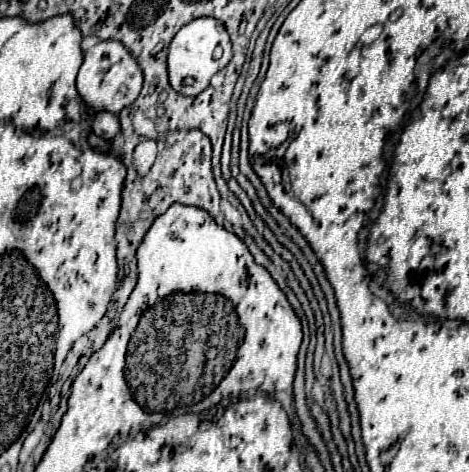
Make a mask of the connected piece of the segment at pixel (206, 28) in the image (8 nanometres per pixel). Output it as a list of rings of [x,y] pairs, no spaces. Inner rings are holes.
[[[200,17],[200,19],[194,19],[190,21],[188,25],[184,25],[176,37],[172,39],[170,43],[170,53],[168,53],[168,73],[170,73],[170,85],[182,93],[182,95],[198,95],[202,93],[208,85],[210,85],[210,79],[214,73],[218,73],[222,67],[226,67],[226,63],[230,61],[230,49],[232,49],[232,43],[230,43],[230,37],[228,37],[228,31],[226,27],[214,19],[214,17]],[[216,45],[222,45],[224,47],[224,55],[222,59],[214,61],[212,59],[212,53],[214,53],[214,47]],[[186,77],[192,77],[194,83],[190,87],[184,87],[182,81]]]

